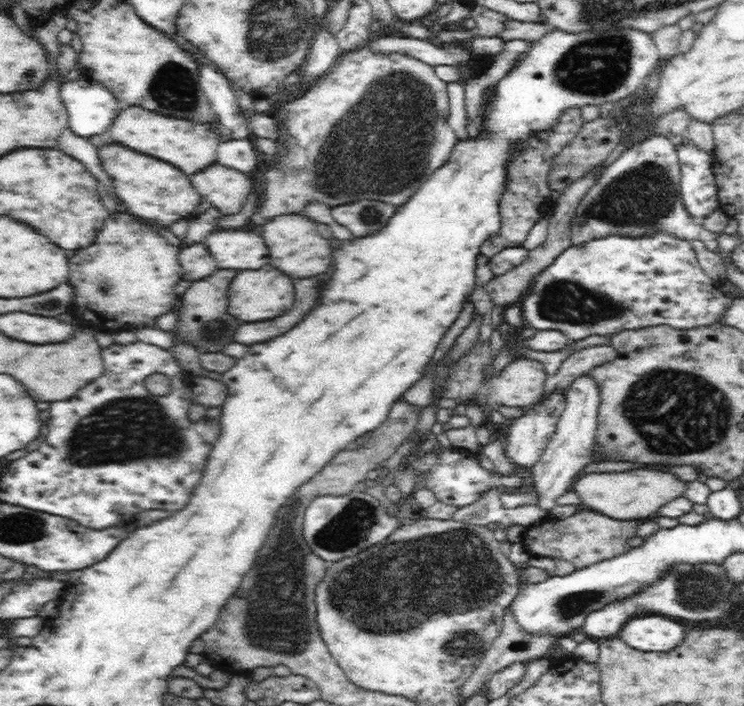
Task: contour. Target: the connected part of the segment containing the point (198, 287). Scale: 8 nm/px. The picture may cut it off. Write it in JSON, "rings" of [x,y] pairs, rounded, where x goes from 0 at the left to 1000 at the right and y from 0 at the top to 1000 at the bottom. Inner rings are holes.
{"rings":[[[294,381],[288,391],[258,398],[247,416],[238,419],[237,428],[227,436],[235,448],[233,463],[226,467],[234,489],[255,490],[272,503],[298,501],[304,493],[317,487],[317,476],[328,456],[306,442],[306,405],[315,391],[317,388],[309,382]]]}

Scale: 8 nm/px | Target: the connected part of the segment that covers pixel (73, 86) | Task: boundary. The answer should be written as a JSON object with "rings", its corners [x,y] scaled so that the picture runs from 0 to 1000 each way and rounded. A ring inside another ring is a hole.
{"rings":[[[112,110],[83,119],[79,137],[93,167],[93,184],[110,195],[140,190],[156,157],[165,150],[129,116]]]}

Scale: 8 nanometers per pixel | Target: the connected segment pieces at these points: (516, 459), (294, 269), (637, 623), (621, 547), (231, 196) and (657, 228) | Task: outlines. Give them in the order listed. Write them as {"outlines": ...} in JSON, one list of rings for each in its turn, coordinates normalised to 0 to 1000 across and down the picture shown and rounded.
{"outlines":[[[[759,558],[746,559],[710,591],[691,595],[677,622],[679,644],[695,666],[715,666],[739,620],[749,609],[751,591],[759,578]]],[[[376,306],[376,312],[366,312],[352,323],[352,337],[363,357],[363,371],[379,382],[384,391],[392,394],[414,394],[414,391],[433,390],[441,385],[446,374],[446,354],[441,340],[430,337],[425,317],[406,306]]],[[[879,870],[851,873],[840,881],[829,902],[855,922],[895,924],[914,912],[922,891],[895,875]]],[[[784,722],[758,735],[738,732],[706,748],[699,769],[712,789],[766,796],[777,807],[808,793],[820,793],[844,779],[841,768],[855,759],[859,741],[859,737],[831,737]]],[[[293,232],[277,235],[272,244],[255,246],[258,263],[298,302],[317,303],[339,275],[339,255],[331,245]]],[[[884,190],[874,198],[853,203],[815,238],[798,266],[793,266],[781,282],[762,323],[765,346],[772,351],[785,351],[798,340],[817,334],[858,339],[897,331],[927,344],[941,340],[954,356],[965,357],[960,330],[925,299],[914,259],[913,229],[898,195]]]]}

